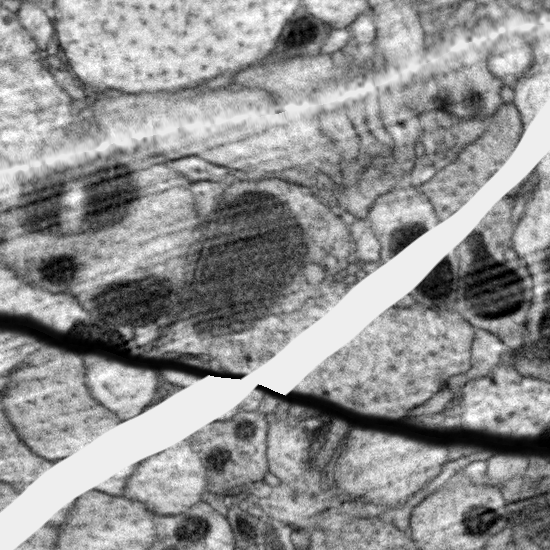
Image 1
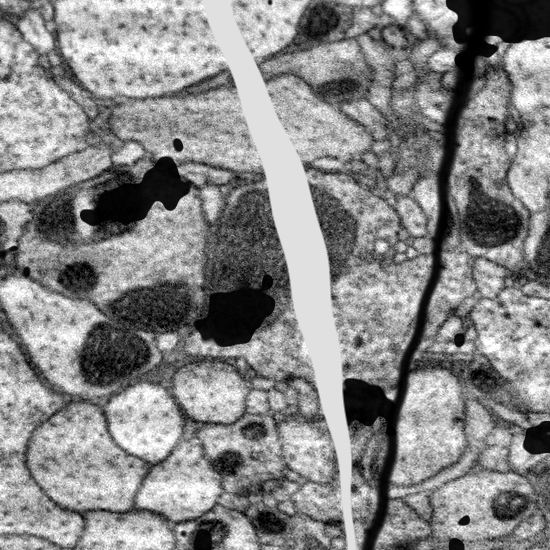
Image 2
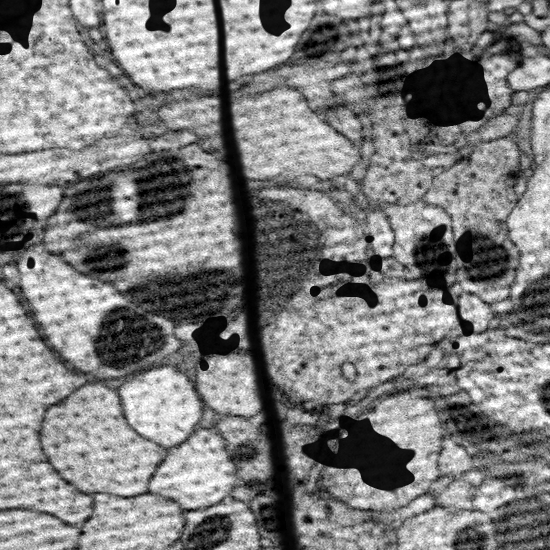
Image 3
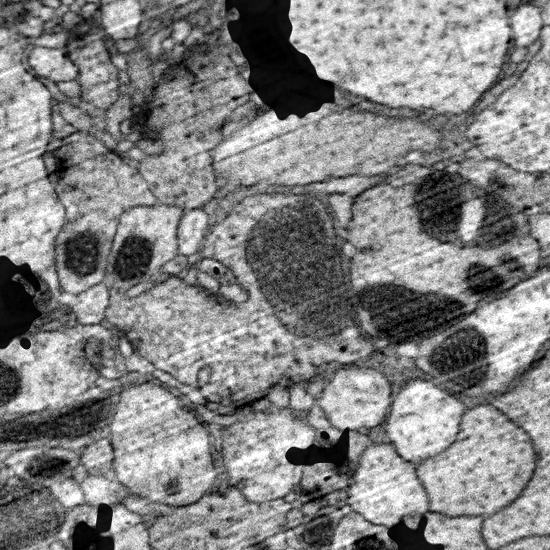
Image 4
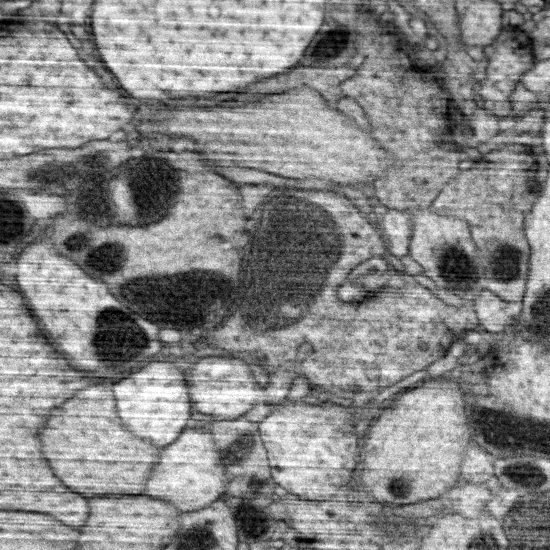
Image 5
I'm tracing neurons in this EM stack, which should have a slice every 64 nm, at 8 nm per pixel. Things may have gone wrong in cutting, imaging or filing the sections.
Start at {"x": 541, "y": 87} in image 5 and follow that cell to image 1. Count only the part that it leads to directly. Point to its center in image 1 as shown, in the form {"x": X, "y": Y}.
{"x": 511, "y": 56}

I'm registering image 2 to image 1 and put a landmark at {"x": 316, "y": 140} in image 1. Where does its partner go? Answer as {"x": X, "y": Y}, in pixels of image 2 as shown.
{"x": 341, "y": 128}

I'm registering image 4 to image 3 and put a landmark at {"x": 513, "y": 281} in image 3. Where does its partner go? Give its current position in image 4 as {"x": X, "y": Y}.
{"x": 58, "y": 270}

